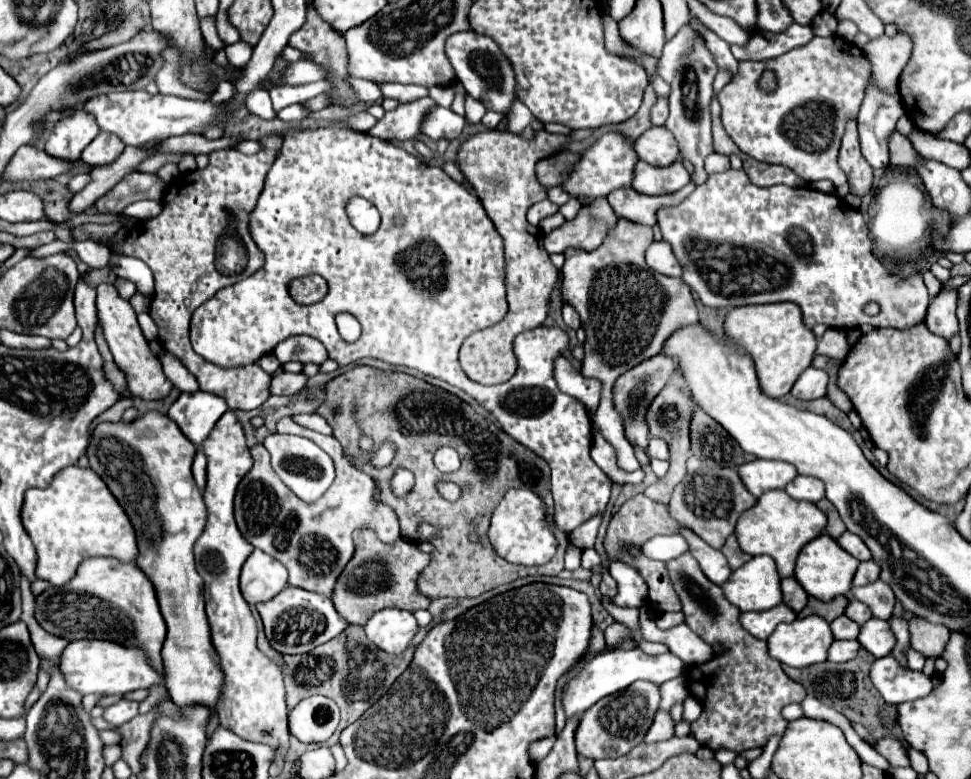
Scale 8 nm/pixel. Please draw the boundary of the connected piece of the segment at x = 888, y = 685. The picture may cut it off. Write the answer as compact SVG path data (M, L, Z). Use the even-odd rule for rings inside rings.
M890 655L874 659L870 665L870 679L884 701L892 705L922 699L932 691L932 683L928 677L924 677L924 673L898 667Z

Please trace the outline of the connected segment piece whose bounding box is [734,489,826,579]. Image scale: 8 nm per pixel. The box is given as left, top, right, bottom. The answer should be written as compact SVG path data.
M784 489L766 491L754 507L746 509L736 523L736 539L744 553L754 555L770 555L776 561L778 575L792 577L794 575L794 561L800 549L812 541L814 537L822 535L826 527L826 515L808 501L794 501Z

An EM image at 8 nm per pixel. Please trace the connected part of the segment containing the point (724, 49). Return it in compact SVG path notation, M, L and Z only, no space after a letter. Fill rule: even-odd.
M692 17L688 19L688 25L694 25L694 29L698 29L698 33L702 33L702 41L706 41L706 49L710 49L710 53L714 53L714 61L716 61L718 69L728 69L730 75L736 77L738 61L734 59L730 45L722 41L716 33L712 33L708 27L704 27L702 23L692 19Z

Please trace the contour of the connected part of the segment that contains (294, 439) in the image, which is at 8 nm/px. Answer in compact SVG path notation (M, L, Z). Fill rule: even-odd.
M274 433L274 435L268 435L262 441L262 445L270 453L272 469L276 471L276 475L302 501L306 501L306 503L316 501L318 497L324 495L324 491L334 481L334 465L332 465L332 459L316 443L312 443L310 439L298 437L298 435L280 435L280 433Z

